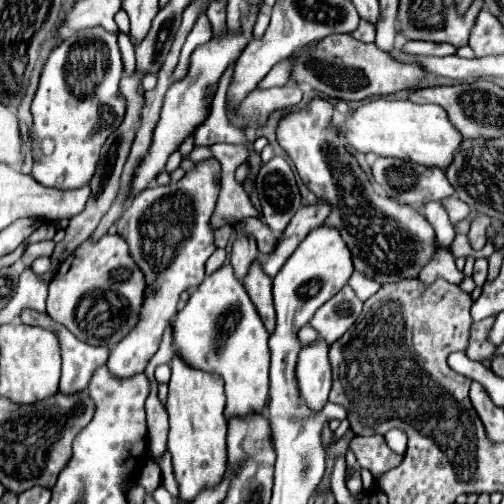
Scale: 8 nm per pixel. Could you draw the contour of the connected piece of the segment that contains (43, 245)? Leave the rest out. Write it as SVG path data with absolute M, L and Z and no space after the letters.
M47 240L47 242L35 242L35 244L31 244L27 250L25 250L25 254L23 254L23 264L25 266L31 266L31 262L35 260L35 258L39 258L39 256L49 256L51 252L53 252L53 248L55 248L55 242L53 240Z

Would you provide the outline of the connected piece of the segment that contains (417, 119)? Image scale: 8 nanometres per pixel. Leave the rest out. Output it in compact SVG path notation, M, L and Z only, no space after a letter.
M371 100L357 110L347 120L331 124L339 138L343 138L355 152L375 154L385 158L403 158L425 166L447 168L453 160L453 150L461 144L463 136L449 124L445 110L433 104L413 104L409 100Z

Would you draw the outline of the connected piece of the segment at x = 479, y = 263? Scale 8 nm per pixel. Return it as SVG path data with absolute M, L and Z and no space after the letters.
M479 258L475 260L475 272L473 272L473 280L477 286L483 286L487 280L487 260Z

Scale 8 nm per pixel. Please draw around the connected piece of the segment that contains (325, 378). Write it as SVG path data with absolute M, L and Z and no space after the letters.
M323 340L301 348L297 358L297 388L301 400L311 412L321 412L327 404L327 394L331 390L331 368L329 368L329 344Z

